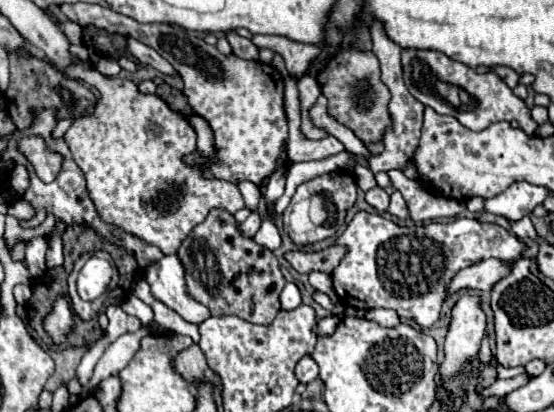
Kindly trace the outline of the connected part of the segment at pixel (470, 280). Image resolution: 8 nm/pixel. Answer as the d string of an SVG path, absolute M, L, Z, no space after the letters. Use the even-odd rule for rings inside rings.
M487 258L485 262L477 262L469 268L463 268L449 284L449 294L461 288L475 288L475 290L491 290L499 280L507 278L513 270L513 262L505 266L505 262L497 262L497 258Z

